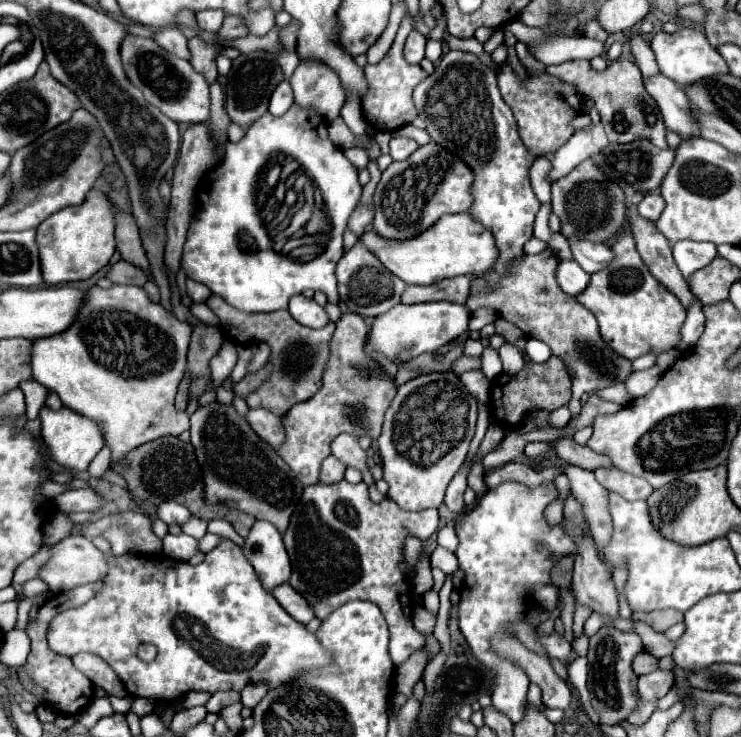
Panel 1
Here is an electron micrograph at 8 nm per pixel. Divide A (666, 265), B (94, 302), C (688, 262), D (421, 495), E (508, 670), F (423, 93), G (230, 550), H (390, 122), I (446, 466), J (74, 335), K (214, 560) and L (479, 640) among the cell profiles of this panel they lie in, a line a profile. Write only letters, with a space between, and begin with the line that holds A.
A
B J
C
D I
E L
F
G K
H

